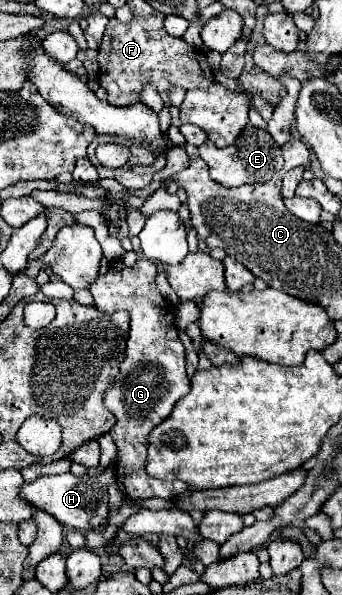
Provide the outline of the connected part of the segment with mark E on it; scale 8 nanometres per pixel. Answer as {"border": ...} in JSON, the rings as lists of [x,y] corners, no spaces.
{"border":[[[246,125],[246,129],[242,131],[242,135],[238,137],[238,141],[232,147],[218,149],[214,143],[200,145],[200,157],[210,167],[210,177],[224,187],[240,187],[246,183],[264,183],[264,181],[272,179],[274,173],[280,171],[282,163],[284,163],[280,147],[274,143],[270,133],[264,129],[256,129],[252,125]]]}

